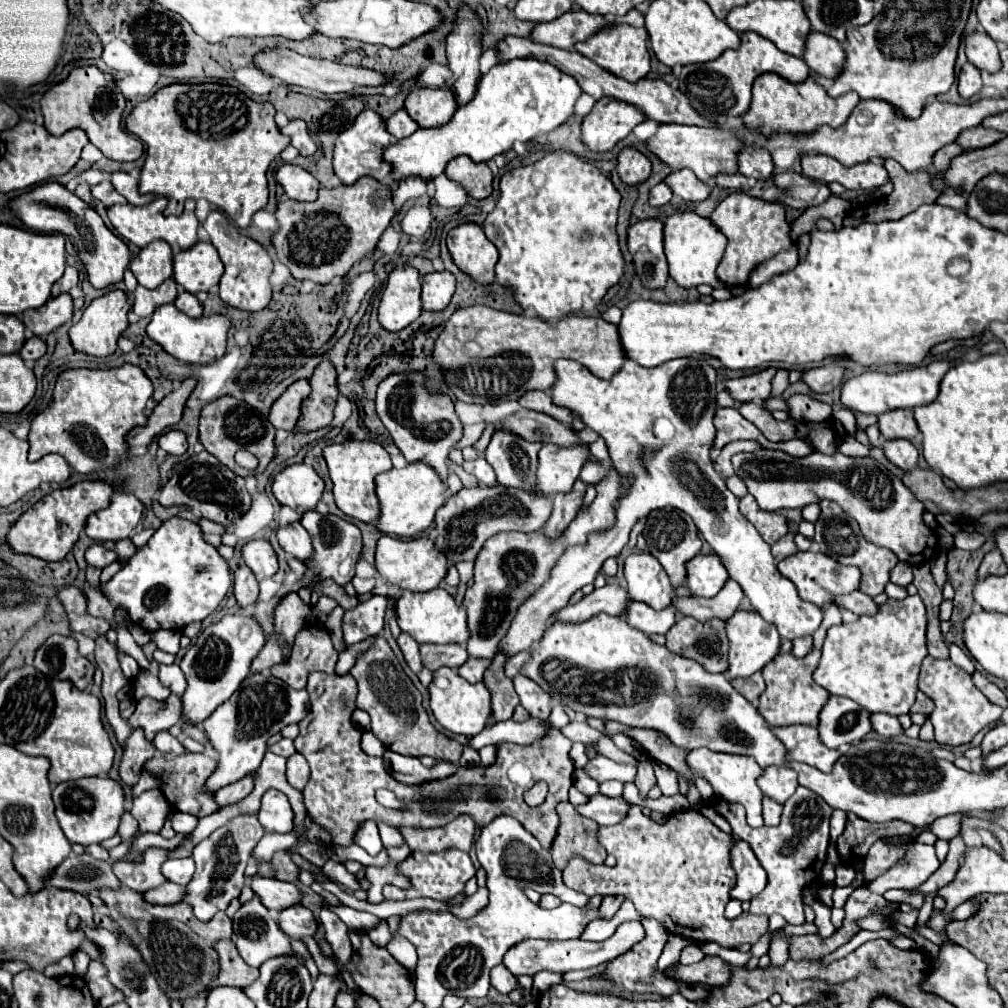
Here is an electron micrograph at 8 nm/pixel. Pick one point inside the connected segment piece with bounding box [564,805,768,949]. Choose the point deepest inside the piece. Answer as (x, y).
(679, 873)

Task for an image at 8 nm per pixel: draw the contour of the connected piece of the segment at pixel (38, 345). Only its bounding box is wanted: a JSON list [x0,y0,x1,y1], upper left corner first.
[20,337,46,363]

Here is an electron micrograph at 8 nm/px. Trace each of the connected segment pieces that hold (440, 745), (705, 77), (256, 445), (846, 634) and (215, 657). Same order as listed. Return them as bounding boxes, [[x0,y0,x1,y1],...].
[[350,639,462,763],[680,33,810,125],[200,395,276,477],[814,595,926,713],[180,613,266,721]]

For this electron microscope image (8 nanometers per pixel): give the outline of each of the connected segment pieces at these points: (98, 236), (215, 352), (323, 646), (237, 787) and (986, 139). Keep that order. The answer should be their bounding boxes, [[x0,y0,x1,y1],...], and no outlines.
[[6,181,130,289],[146,303,230,363],[270,625,338,689],[216,775,254,807],[956,127,1004,149]]

